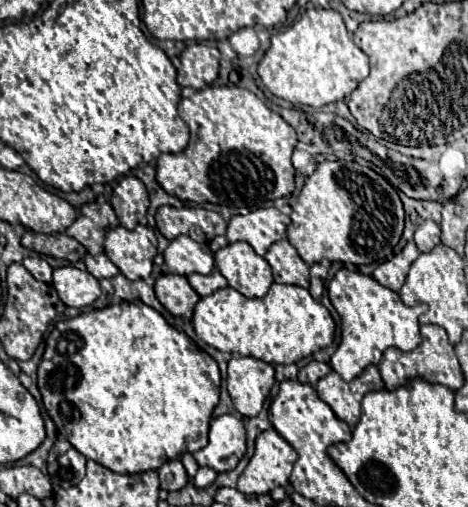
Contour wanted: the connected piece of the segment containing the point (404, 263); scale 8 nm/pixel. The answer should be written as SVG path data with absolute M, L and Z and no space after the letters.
M410 240L392 260L382 262L382 264L374 270L372 276L374 276L382 286L398 292L398 290L402 288L406 276L408 276L408 270L410 270L410 266L412 266L412 262L418 258L418 254L420 254L420 252L418 252L416 244Z

